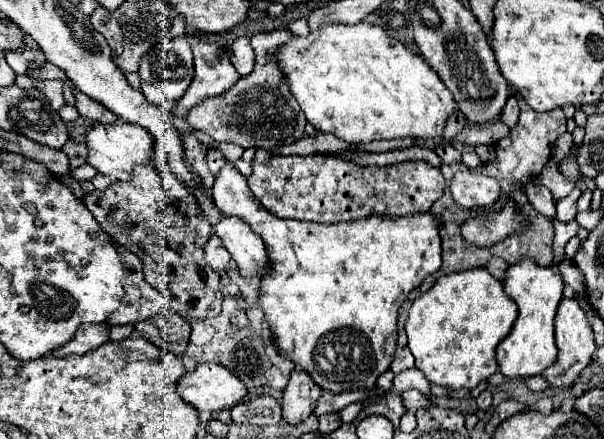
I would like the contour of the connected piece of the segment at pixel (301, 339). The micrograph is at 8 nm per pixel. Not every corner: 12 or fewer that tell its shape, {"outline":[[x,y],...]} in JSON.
{"outline":[[230,165],[212,197],[266,243],[278,351],[374,389],[400,305],[440,269],[436,217],[278,219]]}

